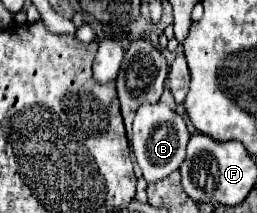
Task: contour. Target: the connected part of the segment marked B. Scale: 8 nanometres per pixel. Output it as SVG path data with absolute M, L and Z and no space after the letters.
M158 102L158 104L142 104L136 110L134 116L134 126L132 126L132 152L136 156L138 166L142 168L144 180L146 182L156 182L156 180L164 180L168 178L174 170L180 168L180 164L184 162L184 148L190 140L190 132L186 128L184 118L174 112L172 108L168 108L166 104Z

